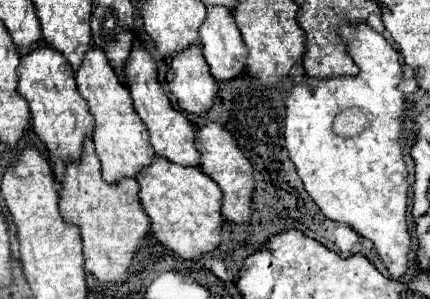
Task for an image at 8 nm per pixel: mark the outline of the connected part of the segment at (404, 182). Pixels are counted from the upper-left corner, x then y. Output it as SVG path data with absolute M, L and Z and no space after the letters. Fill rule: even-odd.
M366 22L340 24L340 38L344 40L346 52L358 66L356 76L334 76L334 78L314 78L302 76L302 82L294 84L284 100L286 104L286 148L296 166L306 192L318 204L322 214L334 222L344 222L354 228L360 236L368 238L378 250L384 266L390 270L392 278L400 278L408 268L410 234L406 222L408 210L408 170L402 160L402 148L398 144L402 134L404 116L404 94L400 90L400 54L398 50ZM346 108L360 108L368 116L368 126L354 138L342 138L332 132L332 122L338 112Z

